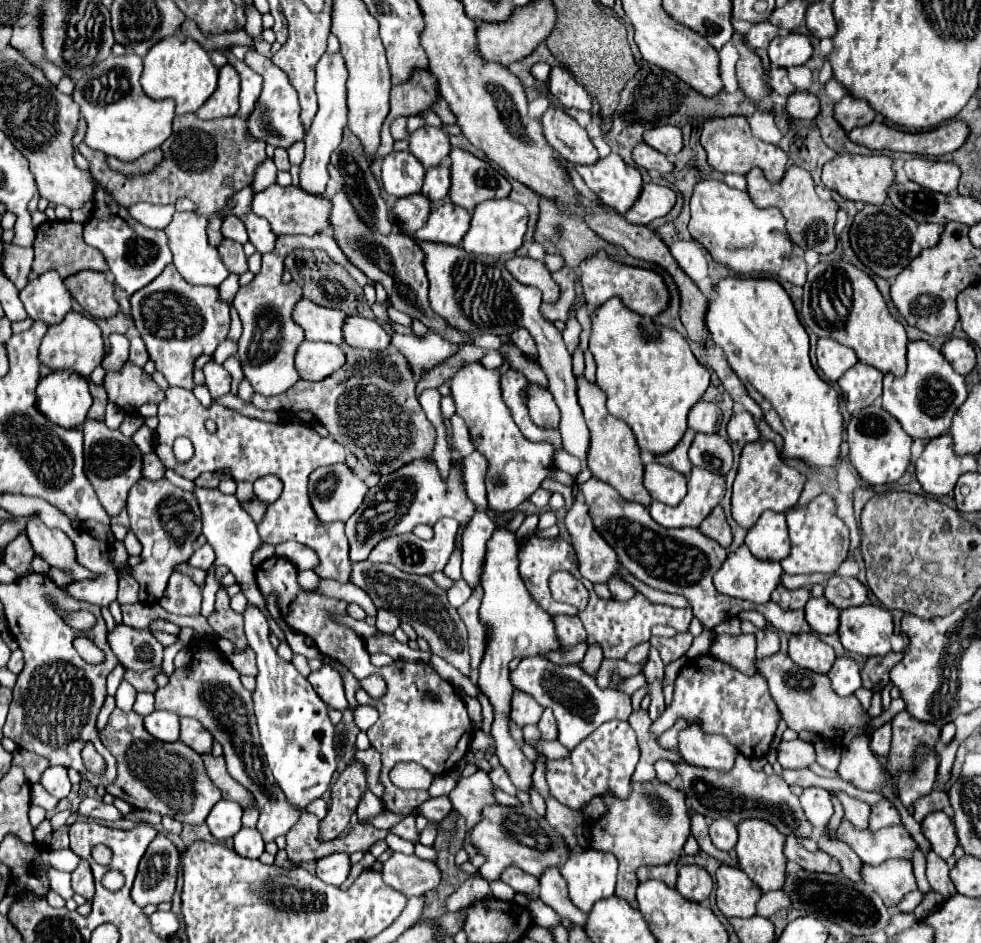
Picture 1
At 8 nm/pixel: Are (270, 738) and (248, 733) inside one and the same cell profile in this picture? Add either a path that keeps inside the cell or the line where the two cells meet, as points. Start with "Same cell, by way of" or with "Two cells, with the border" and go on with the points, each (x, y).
Two cells, with the border (253, 692), (253, 710), (259, 729), (259, 742), (264, 750), (276, 783), (284, 791)

